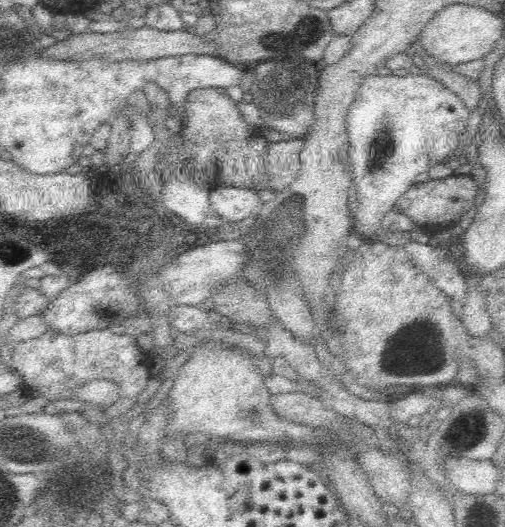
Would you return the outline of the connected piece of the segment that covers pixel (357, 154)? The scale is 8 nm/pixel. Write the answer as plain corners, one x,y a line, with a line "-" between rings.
411,72
406,76
394,76
380,73
365,80
346,118
353,187
358,202
358,213
353,218
352,226
364,240
381,232
381,220
385,214
391,214
391,208
416,183
415,178
419,174
451,157
457,147
463,144
462,134
470,114
471,110
457,95
427,74

